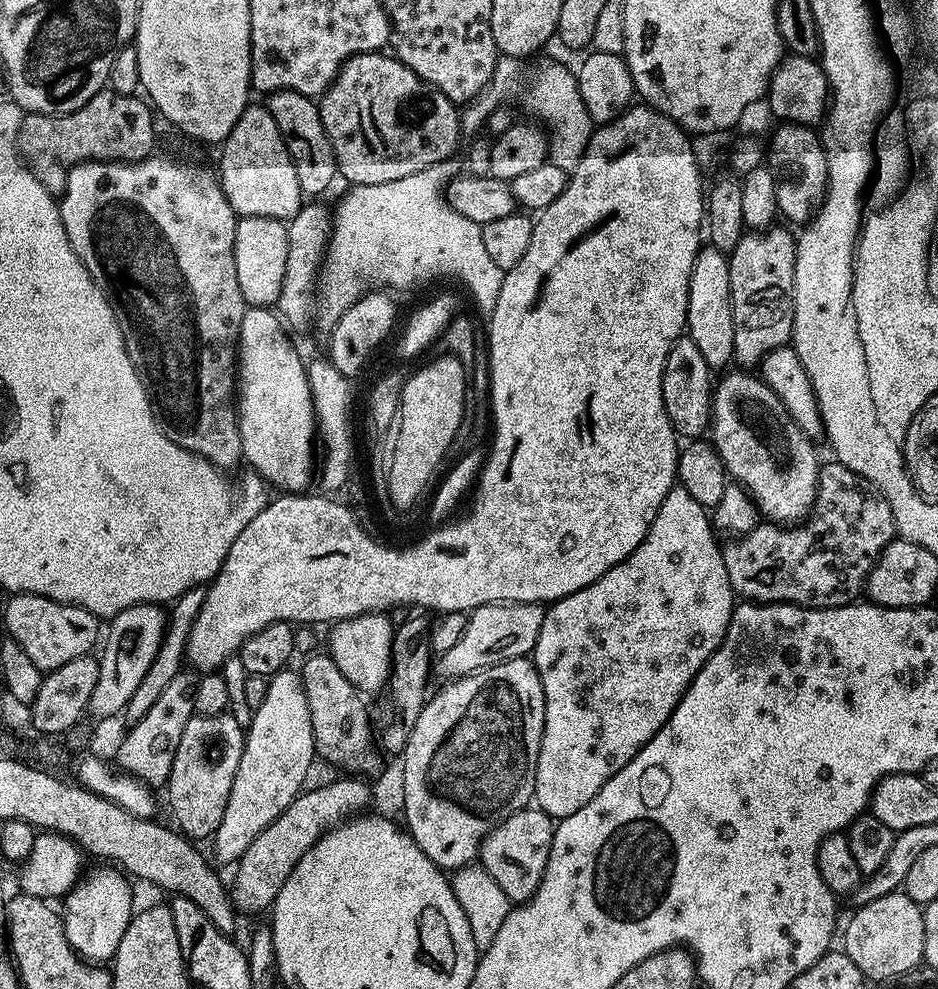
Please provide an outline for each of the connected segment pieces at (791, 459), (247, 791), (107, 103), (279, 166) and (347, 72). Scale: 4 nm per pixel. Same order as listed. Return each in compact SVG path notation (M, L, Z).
M728 370L715 381L712 394L710 443L722 458L724 470L735 483L742 485L755 502L761 517L781 526L796 526L807 521L816 502L816 483L820 477L821 461L816 461L816 447L790 418L786 406L770 390L759 375L748 370Z
M285 670L274 674L267 681L262 702L253 711L252 720L246 727L242 762L238 762L238 774L234 774L234 786L230 786L226 814L222 814L222 822L214 837L216 856L222 863L235 865L254 838L262 834L266 826L270 826L294 802L296 796L305 791L306 770L314 759L317 759L314 726L310 726L310 702L306 702L306 690L302 686L300 673Z
M111 86L100 89L86 106L74 110L70 114L61 116L47 116L41 112L34 112L25 115L22 126L20 127L20 138L18 147L23 163L32 169L38 182L46 186L46 190L53 194L63 193L66 186L68 172L75 164L82 164L86 160L123 160L131 162L134 160L144 160L147 156L153 155L156 144L156 124L152 121L154 117L153 109L147 99L139 95L118 94Z
M249 103L244 113L238 118L234 130L230 130L230 134L224 139L222 151L224 153L220 156L220 172L218 171L220 188L226 194L237 217L261 216L285 222L296 217L298 210L302 207L298 174L294 174L294 162L286 150L282 134L263 103Z
M383 51L351 56L318 103L335 152L337 175L349 185L378 185L409 177L451 159L462 139L457 105L419 80L395 55Z

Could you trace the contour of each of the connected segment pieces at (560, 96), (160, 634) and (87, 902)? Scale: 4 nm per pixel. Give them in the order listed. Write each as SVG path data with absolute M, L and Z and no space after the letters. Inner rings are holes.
M560 64L546 65L532 84L532 112L537 116L533 116L537 121L546 125L550 137L548 160L569 170L575 168L583 158L588 139L594 131L594 123L588 117L582 94L579 93L577 73Z
M135 604L126 610L122 610L110 620L110 634L99 653L100 673L98 674L98 686L94 686L92 694L91 711L96 711L97 717L115 716L123 713L124 707L134 698L134 690L142 683L146 670L150 668L150 662L154 660L154 654L158 652L158 646L164 637L164 625L166 612L159 604Z
M100 867L104 868L98 869L92 876L92 896L69 895L66 900L68 905L62 908L66 938L75 952L89 962L108 962L113 959L134 915L129 877L111 867Z

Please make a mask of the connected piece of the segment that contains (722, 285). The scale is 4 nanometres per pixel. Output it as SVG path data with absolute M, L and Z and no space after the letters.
M704 246L694 258L694 270L690 274L688 287L686 335L694 342L694 346L698 346L709 368L724 370L733 363L736 351L734 350L734 314L730 302L730 266L728 256L722 249Z

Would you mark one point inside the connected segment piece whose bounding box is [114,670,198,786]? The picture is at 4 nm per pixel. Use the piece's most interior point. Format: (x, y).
(147, 752)

